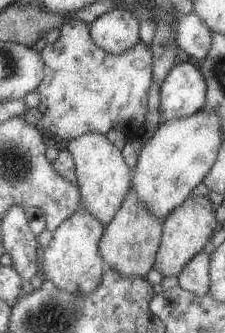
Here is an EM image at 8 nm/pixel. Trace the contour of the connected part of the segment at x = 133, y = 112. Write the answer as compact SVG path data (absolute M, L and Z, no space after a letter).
M72 18L68 24L60 28L61 36L54 44L47 44L40 51L42 62L44 62L44 78L39 85L41 104L38 107L42 113L40 128L50 132L54 141L61 140L70 142L82 134L96 132L96 134L107 135L115 130L124 133L127 140L140 137L140 131L145 126L146 114L148 113L149 90L153 84L151 44L138 42L132 50L126 50L124 54L116 56L105 52L96 46L88 24Z

